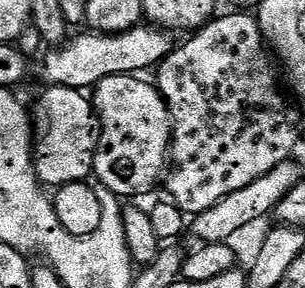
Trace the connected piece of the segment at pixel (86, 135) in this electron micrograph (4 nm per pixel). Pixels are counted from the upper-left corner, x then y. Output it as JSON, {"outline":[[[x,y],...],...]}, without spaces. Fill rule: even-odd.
{"outline":[[[52,86],[46,90],[43,111],[47,114],[47,132],[34,148],[33,162],[40,184],[58,189],[70,183],[84,182],[92,174],[95,151],[99,147],[99,116],[95,113],[92,100],[88,96],[86,99],[82,90]]]}

